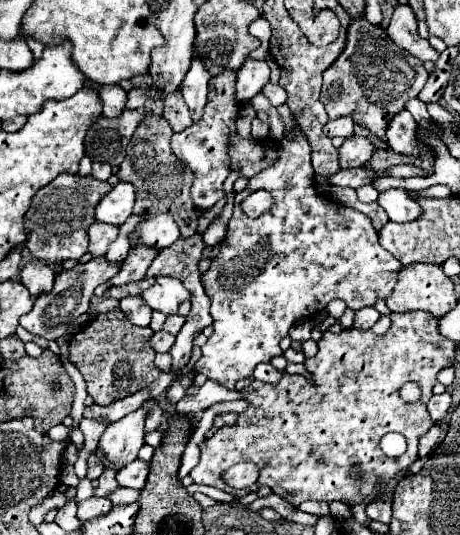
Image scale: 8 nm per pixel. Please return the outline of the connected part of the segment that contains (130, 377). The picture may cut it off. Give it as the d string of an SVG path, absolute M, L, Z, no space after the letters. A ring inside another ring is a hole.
M112 310L96 316L90 324L70 336L68 358L82 372L88 384L88 394L96 404L108 406L114 400L146 388L152 380L158 378L158 368L154 364L156 352L150 346L152 334L154 332L150 326L136 326L126 320L122 310Z

